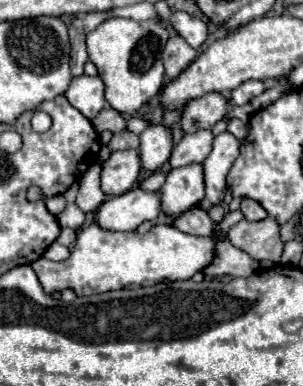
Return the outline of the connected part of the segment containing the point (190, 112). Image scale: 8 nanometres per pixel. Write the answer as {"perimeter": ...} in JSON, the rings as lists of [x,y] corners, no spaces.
{"perimeter":[[[208,93],[206,97],[192,99],[186,103],[182,117],[180,117],[180,127],[184,133],[192,133],[198,129],[212,129],[216,121],[220,121],[226,111],[228,111],[228,97],[220,93]]]}

